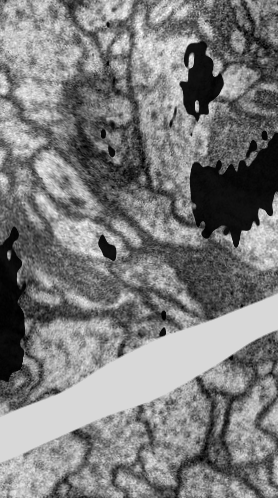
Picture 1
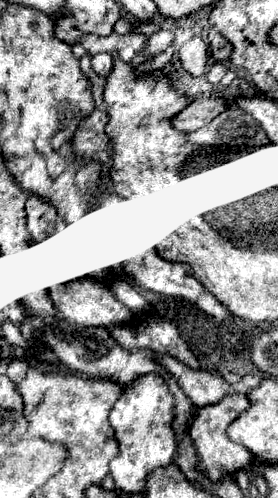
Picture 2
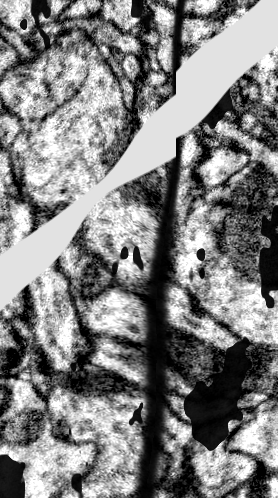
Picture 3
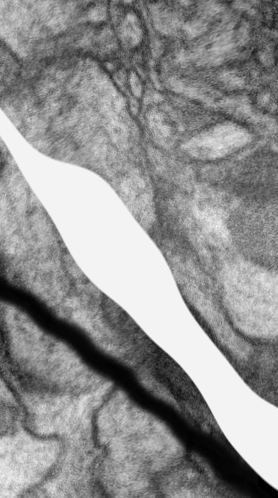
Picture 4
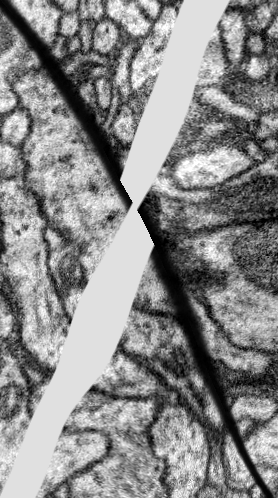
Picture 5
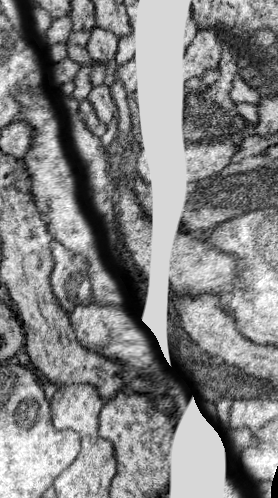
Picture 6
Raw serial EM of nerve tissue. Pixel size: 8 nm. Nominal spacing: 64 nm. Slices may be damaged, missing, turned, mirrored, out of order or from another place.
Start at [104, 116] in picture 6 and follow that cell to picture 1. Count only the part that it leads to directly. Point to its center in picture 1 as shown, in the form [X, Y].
[121, 47]

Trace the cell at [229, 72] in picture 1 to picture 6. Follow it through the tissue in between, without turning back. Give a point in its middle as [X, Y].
[194, 163]

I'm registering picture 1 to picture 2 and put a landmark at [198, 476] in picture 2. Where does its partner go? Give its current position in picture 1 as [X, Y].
[236, 474]

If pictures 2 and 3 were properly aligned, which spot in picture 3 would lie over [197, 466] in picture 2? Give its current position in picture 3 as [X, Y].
[187, 485]

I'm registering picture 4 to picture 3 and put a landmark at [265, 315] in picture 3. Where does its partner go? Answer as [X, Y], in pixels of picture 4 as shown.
[254, 298]

